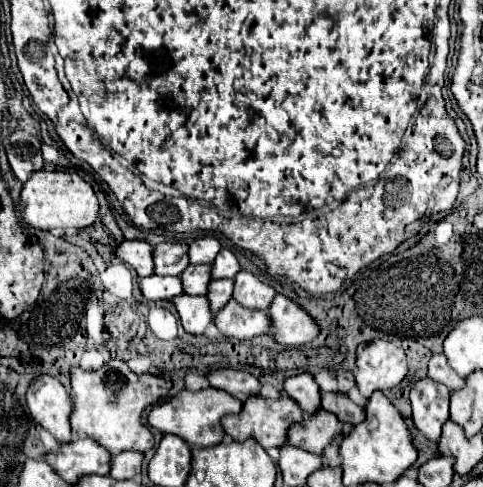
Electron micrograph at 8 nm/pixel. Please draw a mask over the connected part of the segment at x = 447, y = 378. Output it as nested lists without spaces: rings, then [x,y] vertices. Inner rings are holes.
[[[432,355],[432,359],[428,361],[428,377],[430,377],[432,381],[444,383],[450,391],[456,391],[456,389],[462,389],[462,387],[464,387],[464,379],[462,379],[460,375],[456,375],[456,373],[448,367],[444,355]]]

